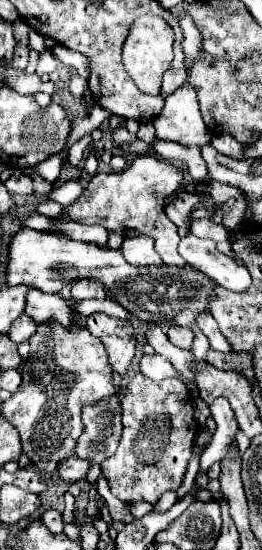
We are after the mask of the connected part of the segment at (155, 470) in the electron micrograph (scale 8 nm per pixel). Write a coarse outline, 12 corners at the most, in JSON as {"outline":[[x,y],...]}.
{"outline":[[137,373],[101,463],[123,503],[183,483],[199,425],[179,379]]}

